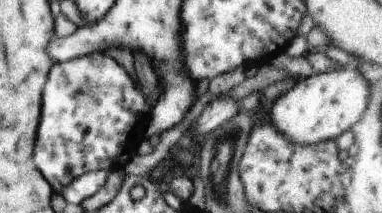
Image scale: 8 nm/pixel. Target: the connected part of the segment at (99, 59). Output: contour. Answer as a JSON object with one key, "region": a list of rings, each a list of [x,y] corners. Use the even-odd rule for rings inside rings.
{"region":[[[95,52],[55,65],[43,91],[43,119],[37,131],[33,153],[35,165],[57,193],[84,173],[125,169],[137,154],[138,144],[147,138],[151,115],[152,109],[139,83],[133,81],[127,71],[109,55]]]}

